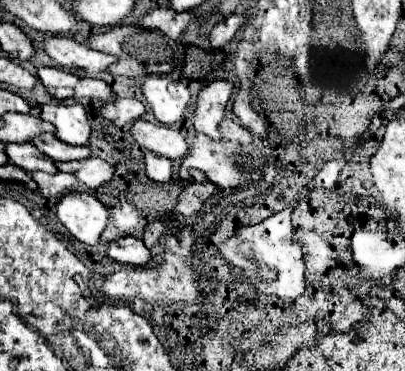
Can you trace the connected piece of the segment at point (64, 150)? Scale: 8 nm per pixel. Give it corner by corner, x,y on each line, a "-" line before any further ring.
41,134
37,138
33,138
33,144
51,160
55,162
71,162
71,160
85,160
91,154
91,150
87,146
69,146
61,140
57,140
55,134

